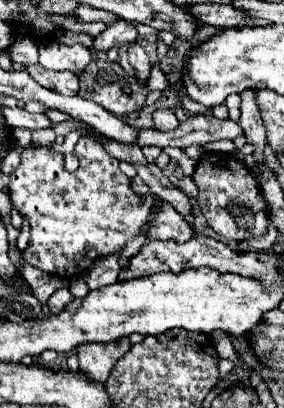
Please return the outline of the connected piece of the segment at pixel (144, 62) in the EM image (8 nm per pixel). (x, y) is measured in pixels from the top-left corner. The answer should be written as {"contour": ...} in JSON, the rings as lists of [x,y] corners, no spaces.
{"contour":[[[134,44],[128,54],[130,54],[130,66],[136,70],[138,84],[146,86],[146,82],[150,78],[150,70],[152,70],[152,64],[150,64],[150,58],[148,58],[146,50],[140,44]]]}

